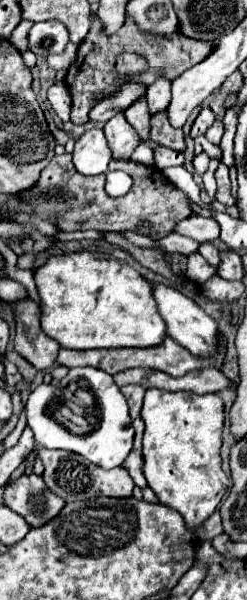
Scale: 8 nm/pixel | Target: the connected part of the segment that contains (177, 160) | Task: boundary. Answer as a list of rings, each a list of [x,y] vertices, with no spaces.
[[[145,140],[145,144],[153,148],[153,152],[155,152],[155,166],[157,166],[157,168],[183,166],[185,158],[183,158],[183,154],[181,154],[181,152],[175,152],[175,150],[169,150],[169,148],[157,146],[157,144],[153,144],[151,140]]]

